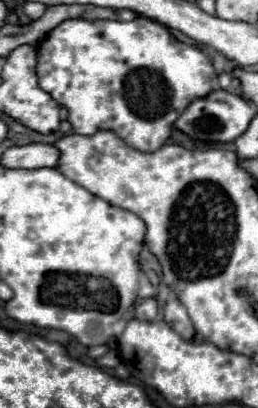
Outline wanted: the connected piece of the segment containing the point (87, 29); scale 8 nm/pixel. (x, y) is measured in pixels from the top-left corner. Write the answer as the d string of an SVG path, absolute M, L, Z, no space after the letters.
M136 17L132 21L62 21L38 47L36 75L38 85L50 93L58 105L68 109L68 121L74 133L94 135L96 131L112 131L126 145L138 151L156 151L166 143L184 109L194 99L202 99L212 93L216 71L198 47L176 41L164 25L148 17Z

